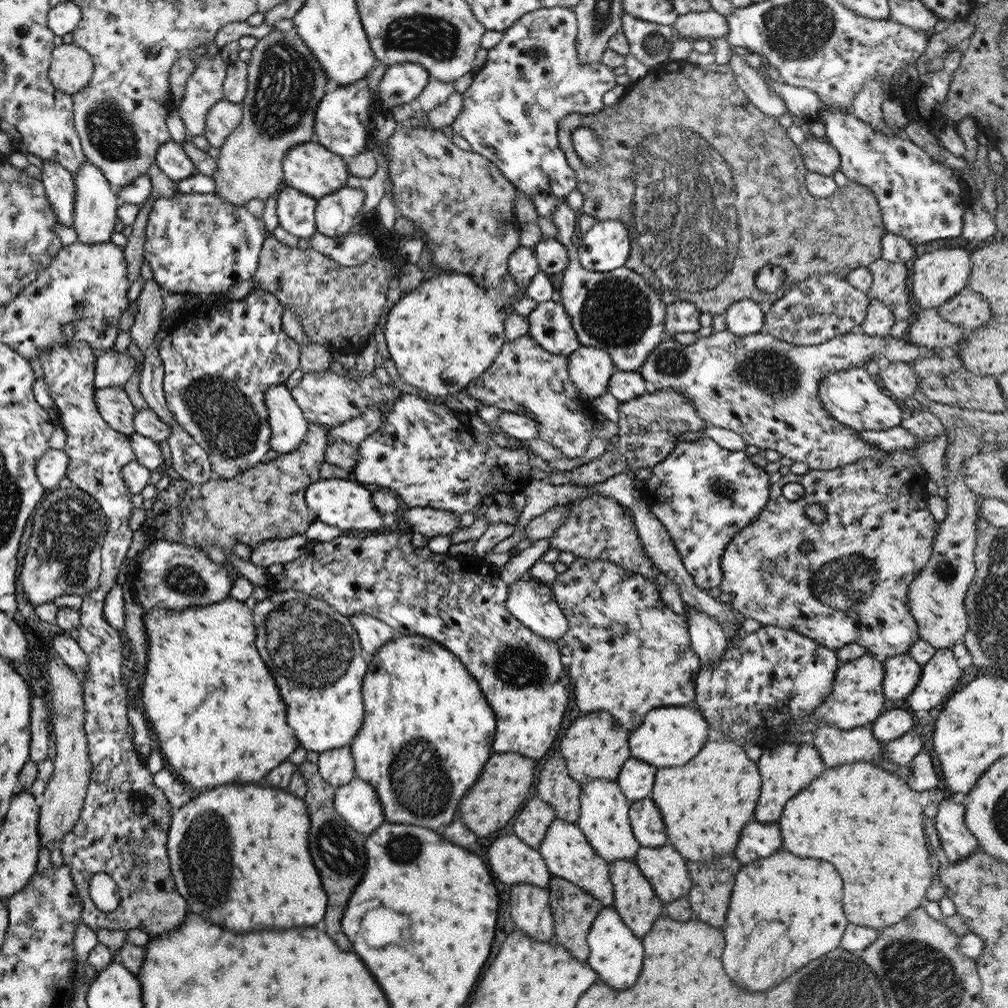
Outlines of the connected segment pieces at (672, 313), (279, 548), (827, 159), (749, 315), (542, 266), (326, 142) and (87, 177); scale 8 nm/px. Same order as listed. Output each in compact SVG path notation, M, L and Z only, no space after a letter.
M676 300L673 304L665 305L663 314L664 330L661 334L661 342L672 339L673 334L677 332L696 334L701 328L697 322L700 311L688 301Z
M303 534L286 539L264 540L251 549L250 562L255 566L268 567L270 564L284 564L301 556L308 542Z
M812 137L798 144L798 151L807 171L830 177L838 171L839 153L829 142Z
M739 300L725 310L725 328L735 336L751 335L763 326L765 305Z
M540 239L532 248L540 272L544 272L554 283L565 271L568 263L567 251L557 239Z
M368 75L348 85L337 85L333 91L320 98L314 114L313 140L343 159L353 158L365 149L368 136L375 134L375 119L382 112L386 112L384 118L391 115L391 110L383 108L378 96L369 91L367 78Z
M88 160L80 165L79 170L72 175L75 196L73 201L72 227L76 232L76 241L81 244L97 244L110 240L115 226L115 209L118 207L118 197L111 192L106 178Z

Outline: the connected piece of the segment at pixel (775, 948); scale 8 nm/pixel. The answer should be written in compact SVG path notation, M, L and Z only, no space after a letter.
M775 852L765 860L753 860L735 874L729 908L725 914L725 948L721 954L727 976L747 990L767 990L793 974L809 960L837 948L847 920L841 910L841 878L823 860L797 858L789 852Z

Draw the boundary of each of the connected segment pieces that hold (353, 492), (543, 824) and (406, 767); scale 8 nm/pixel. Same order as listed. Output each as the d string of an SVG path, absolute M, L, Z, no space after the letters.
M353 477L347 479L322 479L310 482L304 492L308 512L319 522L336 526L340 531L358 530L359 534L373 534L388 526L384 524L385 514L379 512L372 503L371 488L357 482Z
M533 796L523 806L520 806L519 812L511 824L511 830L527 846L537 849L547 827L555 818L553 808L539 800L538 796Z
M401 635L395 636L368 660L365 676L360 686L360 695L362 700L363 718L361 726L355 736L350 740L348 748L353 760L353 770L356 779L363 780L370 784L378 796L385 822L395 822L395 824L413 824L413 826L423 826L423 828L439 828L445 826L453 820L455 814L455 804L459 798L471 788L471 784L477 780L481 766L485 765L485 760L489 758L491 752L491 736L495 732L495 716L479 690L478 683L467 672L467 669L461 664L452 652L446 648L440 647L435 641L421 635Z

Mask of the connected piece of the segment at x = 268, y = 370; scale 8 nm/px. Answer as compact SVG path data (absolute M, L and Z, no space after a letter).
M253 289L244 298L234 297L231 302L227 302L223 306L222 304L213 306L211 310L207 310L201 316L192 316L191 314L184 316L178 323L171 325L167 336L163 341L157 343L158 355L160 356L164 372L162 376L162 391L164 392L165 405L169 412L171 412L175 422L206 452L210 462L210 469L215 478L233 478L241 471L251 468L254 464L263 462L263 456L270 449L268 445L270 426L267 420L267 409L265 409L265 403L263 403L263 391L268 386L283 384L289 374L298 368L300 355L298 344L295 343L295 340L286 336L281 327L281 314L283 310L277 297L260 289Z

